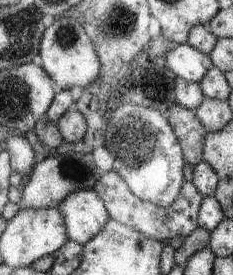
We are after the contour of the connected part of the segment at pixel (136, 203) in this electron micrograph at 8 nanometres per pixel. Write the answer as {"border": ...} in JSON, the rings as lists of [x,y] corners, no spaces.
{"border":[[[115,171],[105,173],[100,178],[100,181],[97,181],[93,189],[105,203],[110,218],[143,233],[150,239],[167,241],[178,236],[184,238],[199,226],[197,219],[203,195],[198,191],[198,188],[193,182],[185,181],[174,203],[165,208],[138,199],[138,197],[130,191],[126,182]]]}

